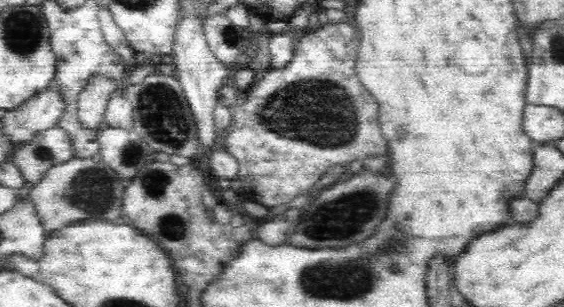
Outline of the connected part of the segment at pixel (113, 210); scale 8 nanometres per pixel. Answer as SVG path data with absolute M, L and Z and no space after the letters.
M100 156L92 158L68 158L52 166L41 182L31 186L30 198L34 199L42 222L48 231L70 226L78 220L114 220L123 211L123 194L125 193L122 178L118 171L109 166Z

